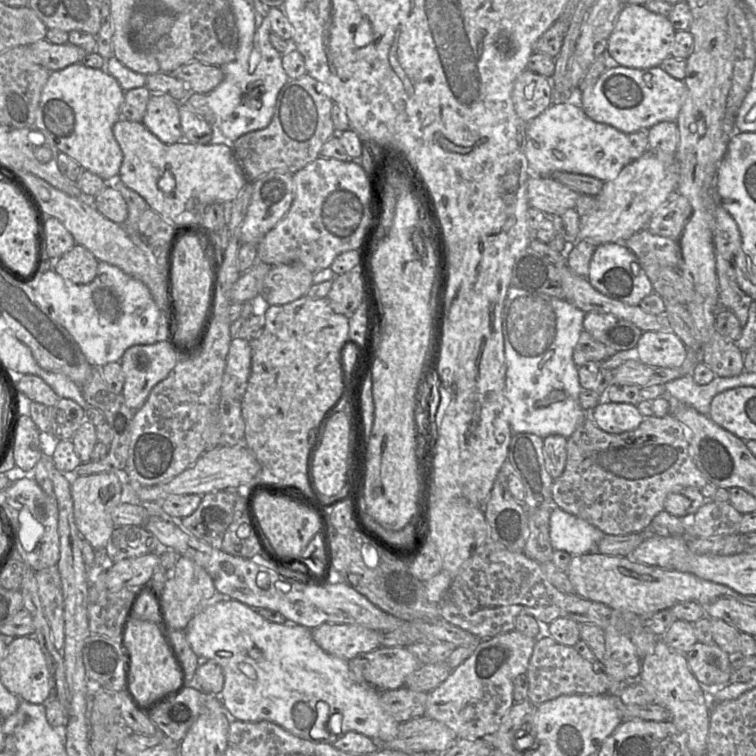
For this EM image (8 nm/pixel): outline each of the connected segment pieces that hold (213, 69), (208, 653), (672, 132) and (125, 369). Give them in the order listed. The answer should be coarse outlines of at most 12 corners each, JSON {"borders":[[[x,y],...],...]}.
{"borders":[[[200,62],[169,74],[190,93],[208,94],[224,79],[219,66]],[[217,597],[185,629],[232,719],[312,742],[316,704],[378,743],[399,723],[311,629]],[[675,122],[646,131],[648,150],[674,162],[679,141]],[[163,340],[126,349],[121,395],[140,409],[177,362]]]}

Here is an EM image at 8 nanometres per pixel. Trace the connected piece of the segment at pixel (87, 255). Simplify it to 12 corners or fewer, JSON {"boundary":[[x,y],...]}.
{"boundary":[[75,246],[54,261],[63,278],[88,284],[99,260]]}

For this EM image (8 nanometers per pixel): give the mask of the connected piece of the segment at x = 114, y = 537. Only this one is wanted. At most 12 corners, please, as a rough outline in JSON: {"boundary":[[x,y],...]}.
{"boundary":[[144,527],[114,528],[105,550],[112,562],[153,553]]}

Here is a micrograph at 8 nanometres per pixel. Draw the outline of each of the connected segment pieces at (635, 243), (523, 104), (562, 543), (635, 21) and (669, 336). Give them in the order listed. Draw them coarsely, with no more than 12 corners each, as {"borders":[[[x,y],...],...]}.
{"borders":[[[643,229],[625,245],[652,285],[659,270],[679,270],[674,239]],[[525,69],[514,82],[517,115],[530,122],[552,104],[550,79]],[[558,506],[549,526],[553,549],[598,552],[605,536]],[[626,4],[608,39],[613,64],[646,69],[670,56],[675,29]],[[670,329],[643,332],[635,350],[649,366],[679,368],[687,347]]]}

